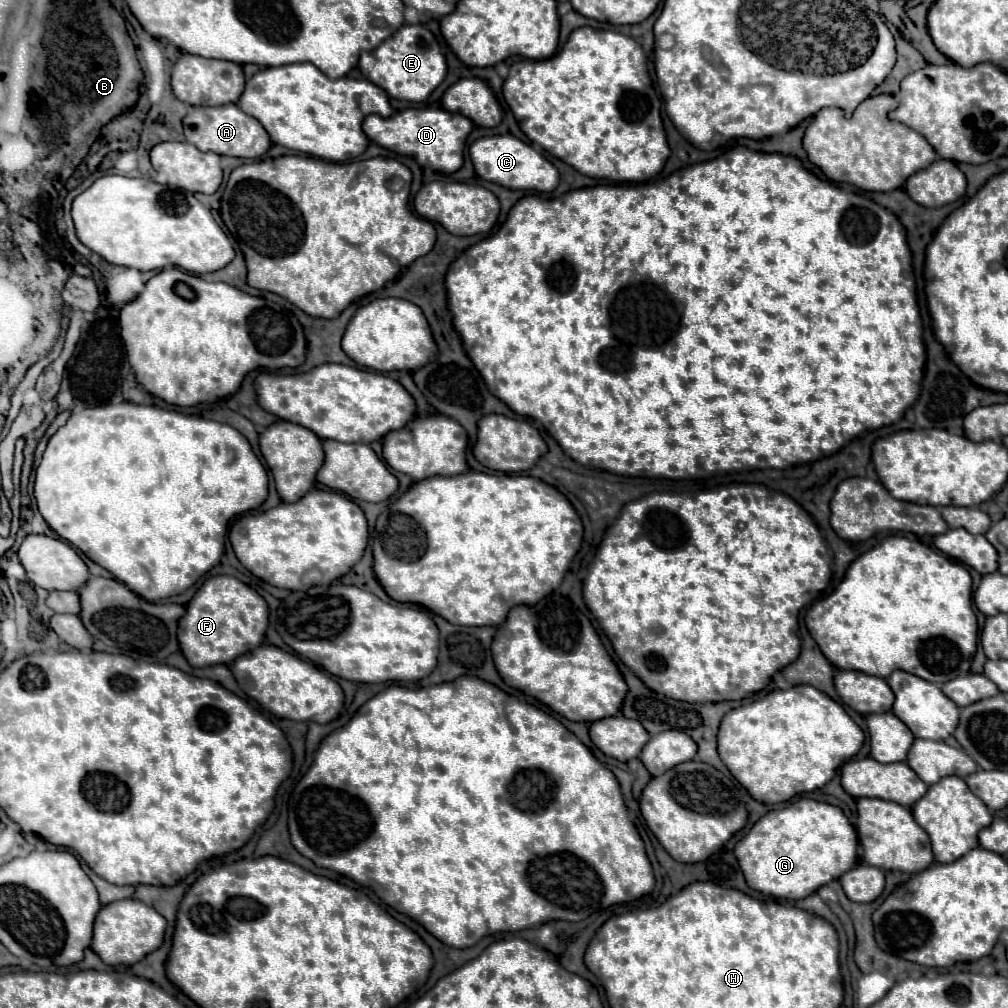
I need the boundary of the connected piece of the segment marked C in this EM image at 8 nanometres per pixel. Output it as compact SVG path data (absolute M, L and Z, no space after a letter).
M487 136L479 138L469 146L469 156L473 160L475 172L479 178L501 184L511 190L535 190L535 192L553 192L559 182L557 168L543 158L533 146L521 142L519 138L505 136Z

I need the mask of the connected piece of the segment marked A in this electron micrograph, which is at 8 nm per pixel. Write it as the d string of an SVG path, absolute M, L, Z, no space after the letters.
M237 104L197 106L183 118L183 126L185 126L185 140L197 146L201 152L215 152L239 158L259 158L271 146L269 134L263 130L263 126L255 118L247 116L241 108L237 108Z

